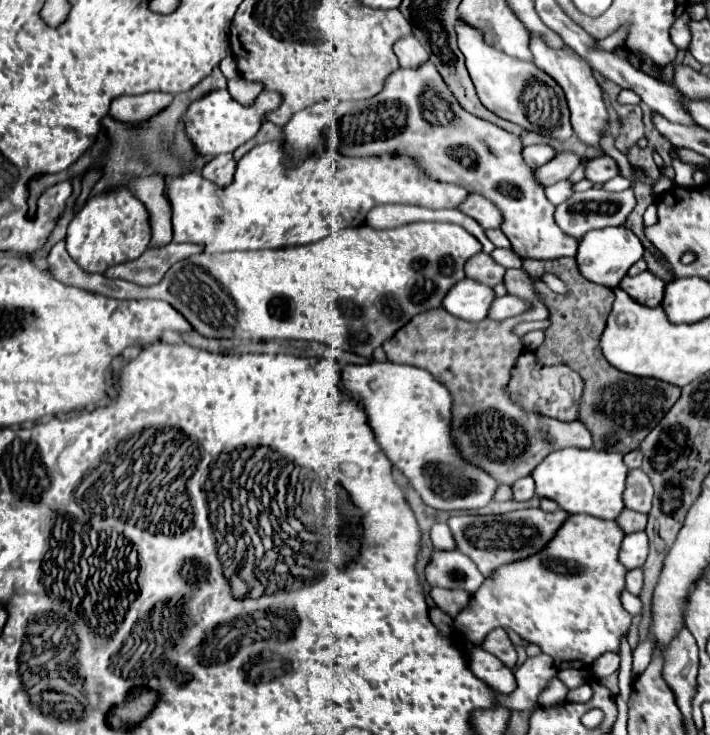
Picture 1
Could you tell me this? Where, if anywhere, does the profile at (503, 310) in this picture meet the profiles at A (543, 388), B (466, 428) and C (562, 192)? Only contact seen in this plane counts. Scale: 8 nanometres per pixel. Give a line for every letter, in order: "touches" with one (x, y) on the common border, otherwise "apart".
A: apart
B: touches (514, 316)
C: apart

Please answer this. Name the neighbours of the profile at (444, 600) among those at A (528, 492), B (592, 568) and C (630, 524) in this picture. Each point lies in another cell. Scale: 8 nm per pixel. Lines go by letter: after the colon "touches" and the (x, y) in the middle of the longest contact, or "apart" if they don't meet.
A: apart
B: touches (464, 606)
C: apart

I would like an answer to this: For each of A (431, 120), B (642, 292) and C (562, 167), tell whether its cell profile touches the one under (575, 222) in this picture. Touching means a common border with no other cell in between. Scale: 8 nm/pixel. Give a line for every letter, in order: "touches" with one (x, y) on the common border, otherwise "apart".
A: touches (562, 228)
B: apart
C: apart

